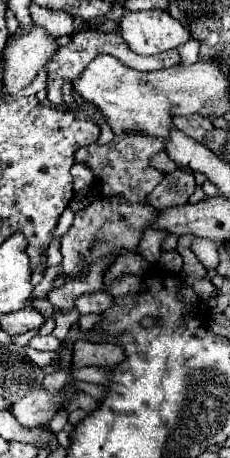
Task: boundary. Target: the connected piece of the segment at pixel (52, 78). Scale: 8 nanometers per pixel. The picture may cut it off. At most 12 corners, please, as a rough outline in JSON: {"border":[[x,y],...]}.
{"border":[[87,24],[47,62],[47,100],[71,110],[63,82],[101,52],[155,72],[181,64],[179,50],[135,54],[121,32]]}

